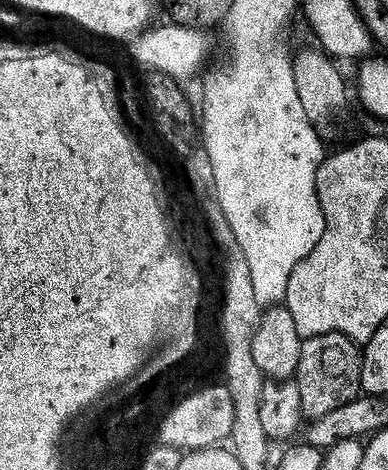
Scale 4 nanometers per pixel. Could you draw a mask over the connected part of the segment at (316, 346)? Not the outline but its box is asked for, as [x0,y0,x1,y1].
[295,332,362,420]

